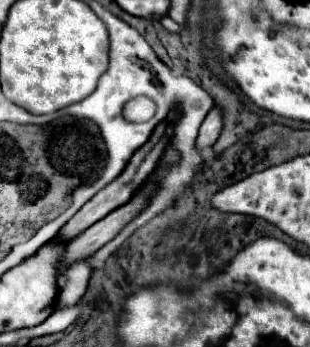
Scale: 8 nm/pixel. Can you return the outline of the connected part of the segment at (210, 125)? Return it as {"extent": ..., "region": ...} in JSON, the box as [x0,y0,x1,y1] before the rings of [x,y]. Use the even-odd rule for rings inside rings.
{"extent":[196,107,222,147],"region":[[[214,107],[202,127],[200,127],[200,133],[198,133],[198,139],[196,139],[196,147],[212,147],[220,135],[220,129],[222,129],[222,111],[218,107]]]}

